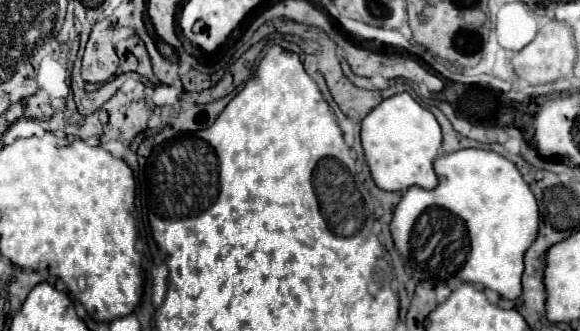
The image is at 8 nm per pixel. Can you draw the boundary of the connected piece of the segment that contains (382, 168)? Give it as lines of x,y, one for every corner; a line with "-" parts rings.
407,92
383,100
383,104
379,104
379,108
375,108
375,112
371,112
361,124
365,158
371,168
371,176
381,190
405,192
411,186
433,190
439,184
433,160
441,150
441,140
441,126
435,116

